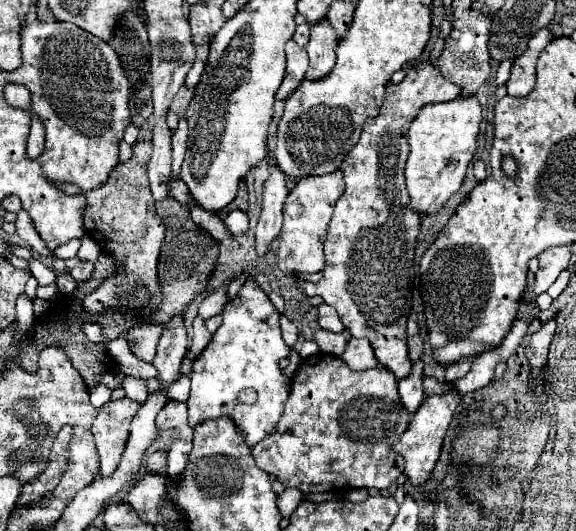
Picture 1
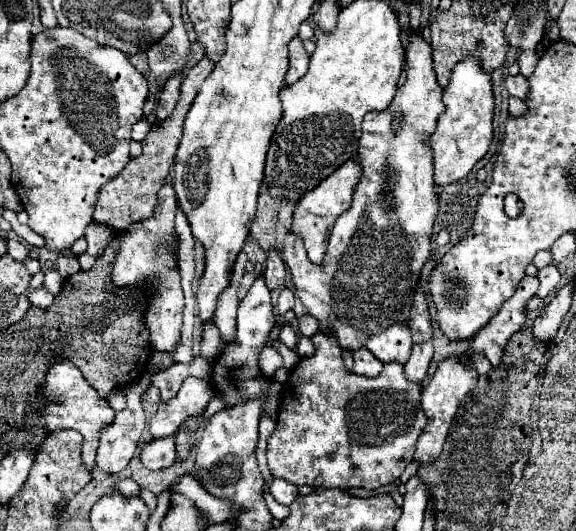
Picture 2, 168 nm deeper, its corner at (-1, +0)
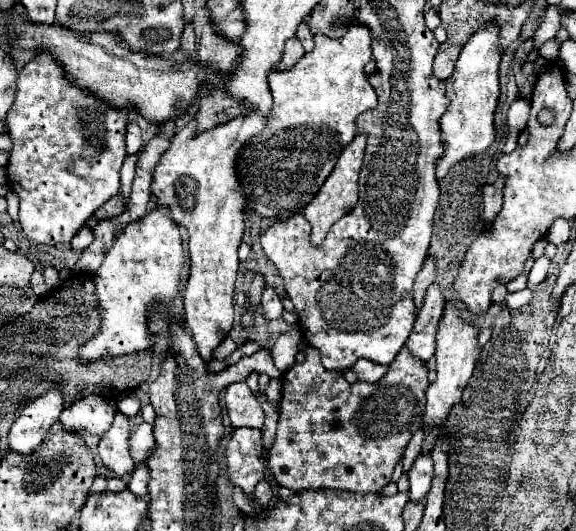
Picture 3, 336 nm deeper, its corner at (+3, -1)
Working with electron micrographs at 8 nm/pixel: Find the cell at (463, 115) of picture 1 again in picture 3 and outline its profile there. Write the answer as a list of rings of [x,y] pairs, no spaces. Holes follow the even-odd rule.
[[[495,26],[475,32],[461,48],[453,74],[445,80],[447,98],[451,100],[451,104],[447,112],[441,116],[441,144],[445,152],[443,156],[437,158],[437,164],[435,164],[437,178],[443,178],[457,162],[485,152],[495,140],[493,114],[499,100],[497,72],[499,72],[499,60],[501,60],[497,32],[499,30]]]

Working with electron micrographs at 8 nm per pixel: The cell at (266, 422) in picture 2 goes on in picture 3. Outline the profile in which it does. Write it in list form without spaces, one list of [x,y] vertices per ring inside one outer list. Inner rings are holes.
[[[245,382],[227,386],[225,408],[227,408],[227,414],[235,428],[237,426],[263,428],[263,424],[265,424],[265,412]]]

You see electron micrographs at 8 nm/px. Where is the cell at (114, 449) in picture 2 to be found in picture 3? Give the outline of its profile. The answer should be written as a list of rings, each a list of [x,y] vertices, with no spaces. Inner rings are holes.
[[[117,412],[113,426],[101,436],[97,444],[99,460],[105,468],[115,472],[117,476],[131,474],[135,470],[131,452],[129,452],[129,416]]]

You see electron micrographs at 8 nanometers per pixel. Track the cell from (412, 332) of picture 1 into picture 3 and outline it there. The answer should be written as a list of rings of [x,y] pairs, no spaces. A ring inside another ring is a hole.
[[[429,256],[429,258],[425,260],[425,264],[423,264],[421,272],[417,274],[415,284],[413,284],[413,302],[415,302],[417,312],[419,312],[419,308],[421,308],[423,300],[425,300],[427,286],[429,286],[429,284],[433,284],[433,280],[435,280],[435,262],[433,262],[433,258]]]

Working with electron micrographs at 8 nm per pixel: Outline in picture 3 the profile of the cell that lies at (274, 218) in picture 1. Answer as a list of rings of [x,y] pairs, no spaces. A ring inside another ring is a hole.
[[[265,286],[265,290],[263,290],[263,300],[261,300],[261,306],[263,306],[263,310],[265,310],[265,316],[267,316],[267,320],[281,318],[281,314],[283,314],[281,296],[277,294],[277,290],[275,290],[273,286]]]

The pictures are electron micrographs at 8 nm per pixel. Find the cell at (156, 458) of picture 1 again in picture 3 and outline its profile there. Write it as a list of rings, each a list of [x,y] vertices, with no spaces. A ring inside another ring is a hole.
[[[147,422],[139,424],[139,428],[133,432],[133,436],[129,440],[129,446],[131,446],[131,456],[133,456],[135,464],[147,462],[149,454],[155,448],[155,436],[153,436],[151,424],[147,424]]]

